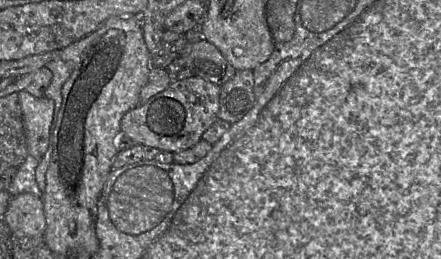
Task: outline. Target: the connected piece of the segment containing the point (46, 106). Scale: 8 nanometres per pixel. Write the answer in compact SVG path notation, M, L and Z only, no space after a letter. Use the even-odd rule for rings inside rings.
M25 90L17 95L23 115L28 155L40 160L48 148L54 102L46 97L36 98Z

